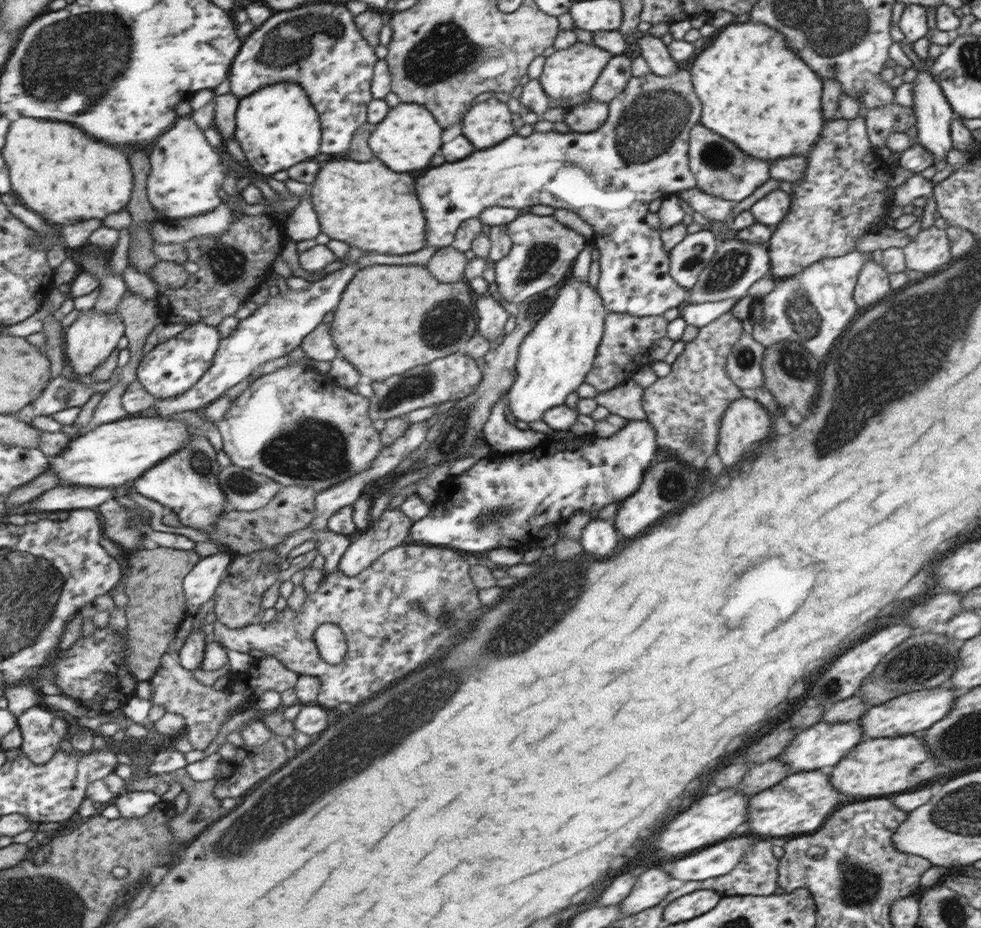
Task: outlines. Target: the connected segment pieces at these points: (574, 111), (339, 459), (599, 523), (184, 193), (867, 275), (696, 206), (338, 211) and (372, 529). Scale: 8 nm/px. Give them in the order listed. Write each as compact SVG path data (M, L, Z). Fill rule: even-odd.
M583 103L567 109L563 122L571 132L593 132L605 123L608 106L604 103Z
M287 364L287 366L278 368L251 382L238 397L231 401L229 410L216 425L222 436L223 450L232 459L234 466L273 478L282 486L294 484L294 486L313 488L319 494L327 491L330 487L337 487L339 484L349 481L360 472L367 471L372 466L373 460L376 460L378 453L381 452L383 447L381 446L381 439L379 439L379 432L373 427L372 419L367 416L368 407L368 399L355 390L341 388L341 385L337 384L337 379L334 379L330 374L313 370L309 365Z
M590 520L590 522L581 530L580 545L582 550L591 554L591 560L596 558L607 558L619 548L621 535L605 520Z
M191 115L179 118L171 130L159 137L151 147L150 160L152 169L146 192L157 213L165 212L169 218L189 219L213 212L223 204L217 190L223 188L231 168L219 148L207 142L205 132Z
M867 260L856 279L856 306L871 306L890 292L888 272L872 260Z
M696 187L681 191L676 195L707 221L724 222L736 205L734 201L711 196Z
M337 160L329 162L321 172L317 182L308 187L313 207L317 211L323 233L329 234L333 240L343 240L353 248L377 254L411 254L426 246L425 217L421 212L421 204L415 196L415 184L409 174L391 172L379 160L373 162L353 162L353 160Z
M398 507L386 508L379 517L379 522L375 524L369 520L367 532L360 534L357 539L349 543L347 552L343 555L339 563L338 570L341 570L345 576L355 576L369 567L377 558L384 554L385 551L392 550L407 541L407 536L411 534L412 521L408 520Z

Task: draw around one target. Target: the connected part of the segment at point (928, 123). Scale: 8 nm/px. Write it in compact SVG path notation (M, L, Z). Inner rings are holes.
M916 70L916 77L911 81L913 83L913 110L916 117L915 127L917 132L917 144L923 146L927 152L933 154L933 161L944 160L947 151L952 148L949 136L949 124L954 115L949 107L947 99L943 96L939 85L933 82L933 76L926 70Z

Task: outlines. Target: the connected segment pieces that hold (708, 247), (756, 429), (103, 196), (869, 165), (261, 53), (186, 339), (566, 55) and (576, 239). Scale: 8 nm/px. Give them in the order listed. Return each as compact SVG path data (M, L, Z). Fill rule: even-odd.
M702 228L688 234L669 250L669 276L684 289L690 289L701 269L716 253L717 240L711 231Z
M741 396L725 408L720 421L717 452L725 468L735 466L753 444L771 432L771 418L755 400Z
M21 117L11 123L2 154L11 172L13 193L21 204L35 210L47 220L62 225L77 224L107 216L127 208L133 196L133 168L126 151L93 140L67 122L51 122Z
M840 117L824 124L824 132L807 156L807 168L801 178L791 182L791 207L788 214L777 224L766 244L769 258L769 277L774 280L793 276L821 259L833 259L857 252L857 244L867 236L877 236L885 228L885 220L893 216L893 199L887 192L888 173L884 162L877 158L877 147L869 140L868 123L863 118L843 120Z
M315 4L275 14L263 24L263 28L255 32L255 40L253 34L246 37L245 45L234 60L229 74L230 91L245 98L271 84L301 84L305 92L309 92L309 98L313 100L317 112L321 112L321 122L325 124L321 153L332 156L348 153L353 132L367 120L367 109L373 100L370 93L372 70L377 62L374 48L361 37L353 24L353 16L343 4ZM293 20L305 24L305 36L285 34L285 28L293 24ZM305 50L309 52L309 56Z
M200 321L189 323L189 328L185 332L173 336L144 356L138 368L138 379L157 399L186 393L199 383L201 377L213 366L222 339L218 327L209 326Z
M577 42L573 47L565 50L557 50L551 56L545 56L538 81L543 92L548 96L548 106L560 107L561 102L569 100L581 92L587 92L597 80L599 72L608 60L609 54L604 49L581 42Z
M532 213L517 215L505 225L505 232L511 241L509 253L491 263L497 291L505 302L519 304L533 295L539 295L547 288L555 286L567 276L575 256L583 250L585 238L572 229L553 219L552 215L539 216Z

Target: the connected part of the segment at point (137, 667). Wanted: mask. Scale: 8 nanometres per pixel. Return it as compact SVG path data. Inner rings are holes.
M157 547L155 549L140 548L128 560L130 573L125 578L124 592L129 601L126 604L128 616L129 655L127 664L131 664L131 672L139 681L151 681L158 673L169 644L175 640L179 624L190 616L188 612L188 598L184 590L184 578L197 566L203 558L195 550L177 550L174 548Z

